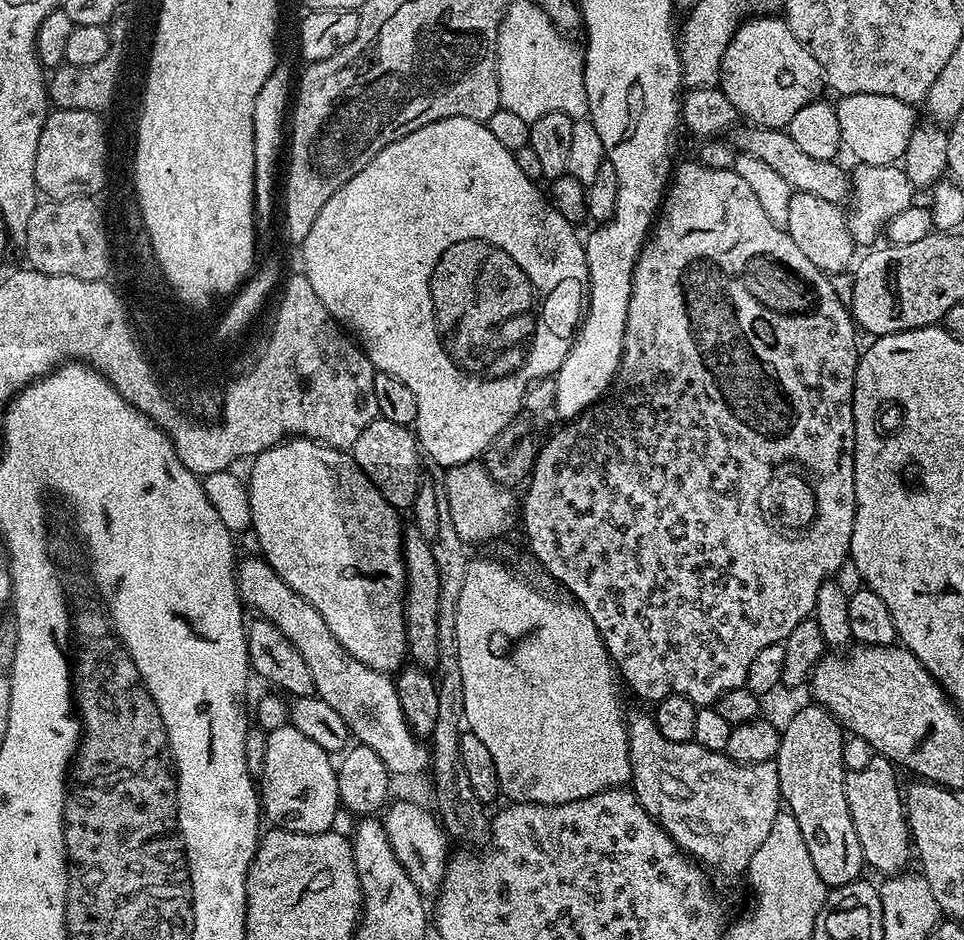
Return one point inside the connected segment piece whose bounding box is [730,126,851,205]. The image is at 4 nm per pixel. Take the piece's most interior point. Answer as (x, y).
(803, 173)

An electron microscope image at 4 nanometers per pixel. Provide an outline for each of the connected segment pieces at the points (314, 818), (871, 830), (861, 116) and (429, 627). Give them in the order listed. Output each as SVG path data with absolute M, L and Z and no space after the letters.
M291 726L267 733L267 738L266 758L262 766L262 774L258 777L258 795L267 823L302 834L333 831L335 824L332 823L336 820L336 811L339 813L342 808L333 757L326 750L322 750L322 746L318 746L318 742L310 742L310 738L306 738L306 734L302 734Z
M876 754L871 758L873 760L865 768L860 768L857 772L849 771L845 775L846 802L854 830L858 834L858 842L862 842L865 865L869 869L877 868L878 871L885 872L885 877L892 878L907 869L904 867L908 864L908 855L913 855L914 845L908 830L902 784L900 788L896 781L897 769L885 756Z
M850 94L835 101L838 130L842 130L841 145L857 157L859 163L886 166L903 161L910 134L916 129L917 109L898 98L882 94Z
M415 526L403 529L404 568L408 572L408 587L404 590L404 625L406 626L406 642L408 656L415 667L425 670L435 669L438 658L438 566L434 563L434 554L430 546L426 546L426 538Z

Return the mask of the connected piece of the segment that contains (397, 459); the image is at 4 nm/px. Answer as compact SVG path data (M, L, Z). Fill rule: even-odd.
M377 418L358 434L358 442L350 449L354 462L370 478L372 485L390 502L390 506L397 510L411 509L416 495L420 489L422 473L420 473L420 460L422 461L422 449L416 439L415 431L407 424L390 422L383 418Z

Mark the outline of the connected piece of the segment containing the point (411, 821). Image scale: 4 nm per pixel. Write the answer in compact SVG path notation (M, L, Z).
M394 800L382 812L382 823L390 838L390 846L416 889L422 894L435 894L440 891L444 880L444 865L450 855L449 837L431 811L428 813L412 800Z

